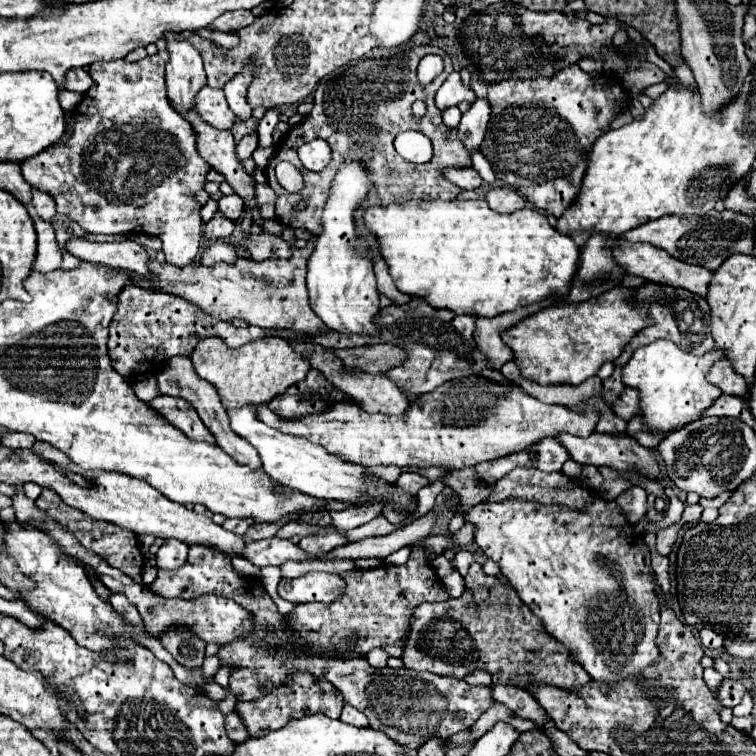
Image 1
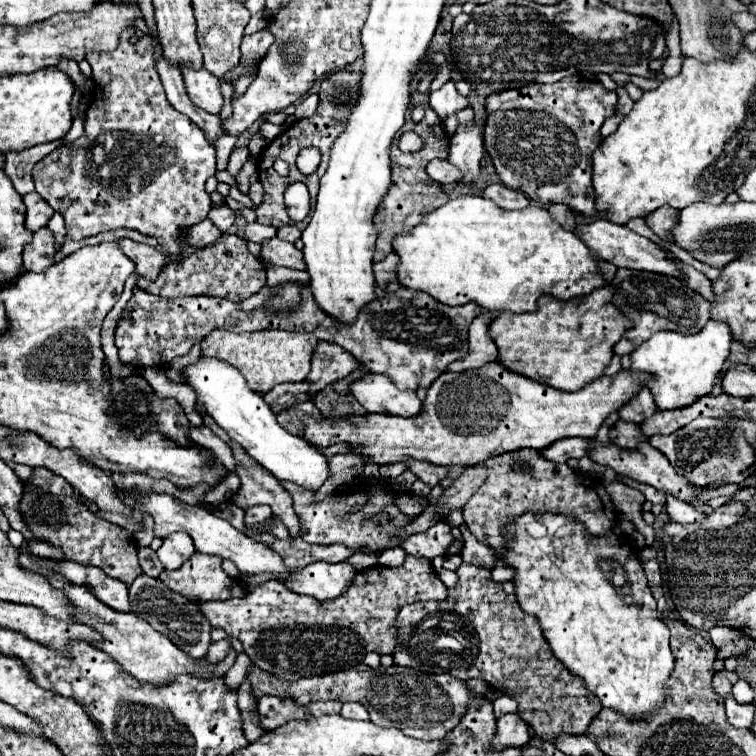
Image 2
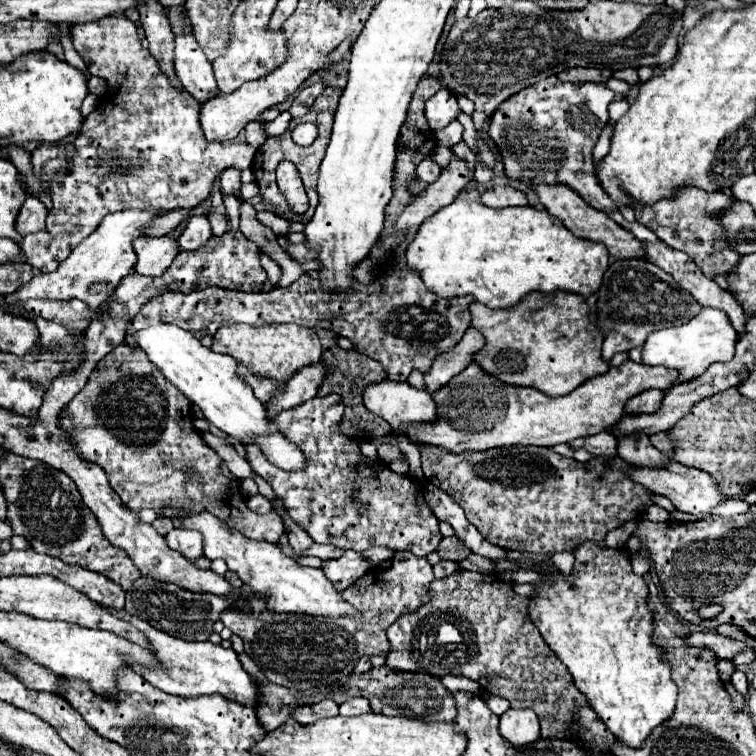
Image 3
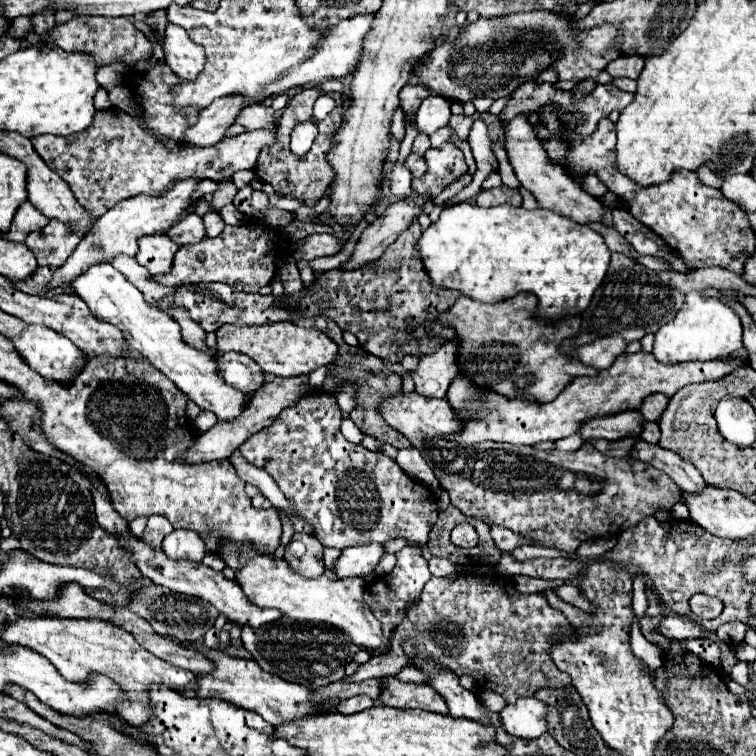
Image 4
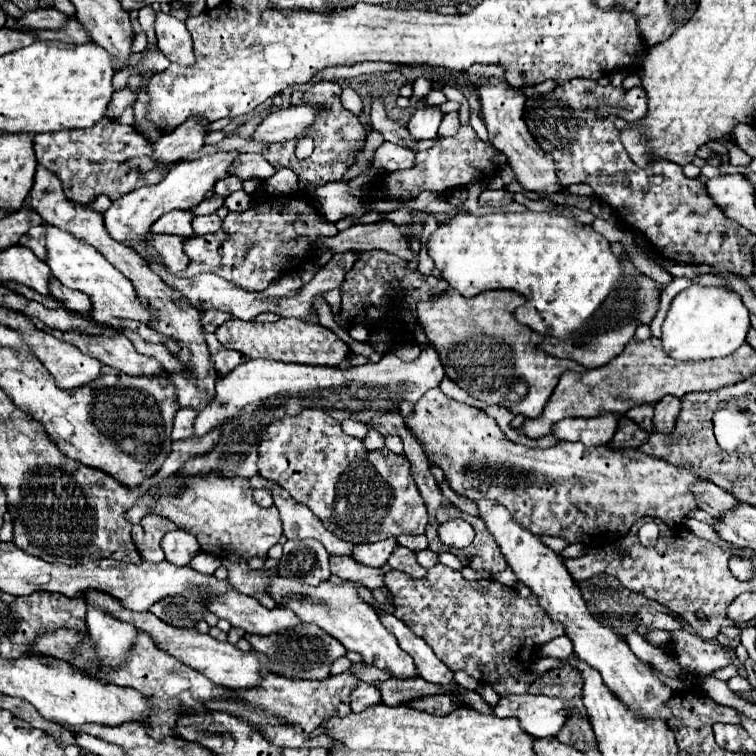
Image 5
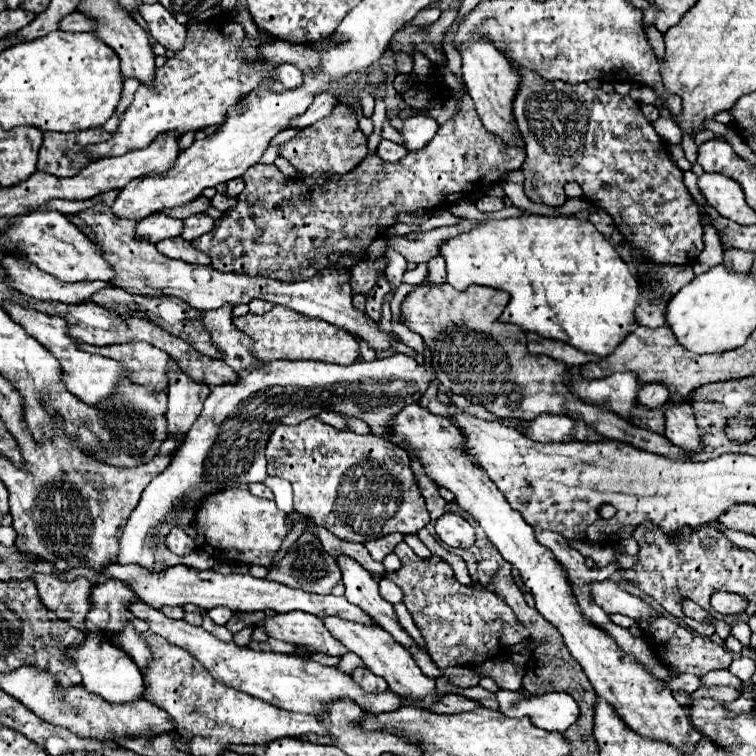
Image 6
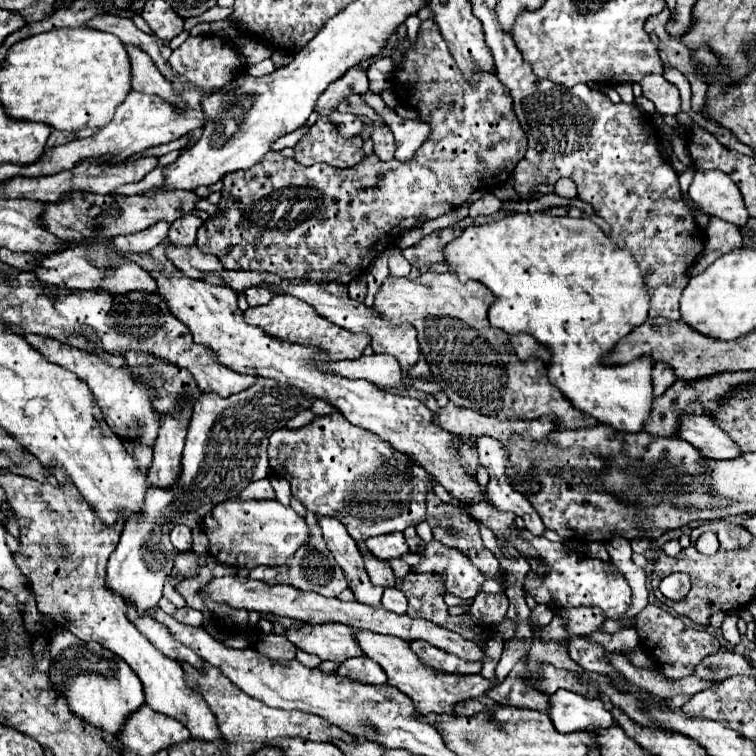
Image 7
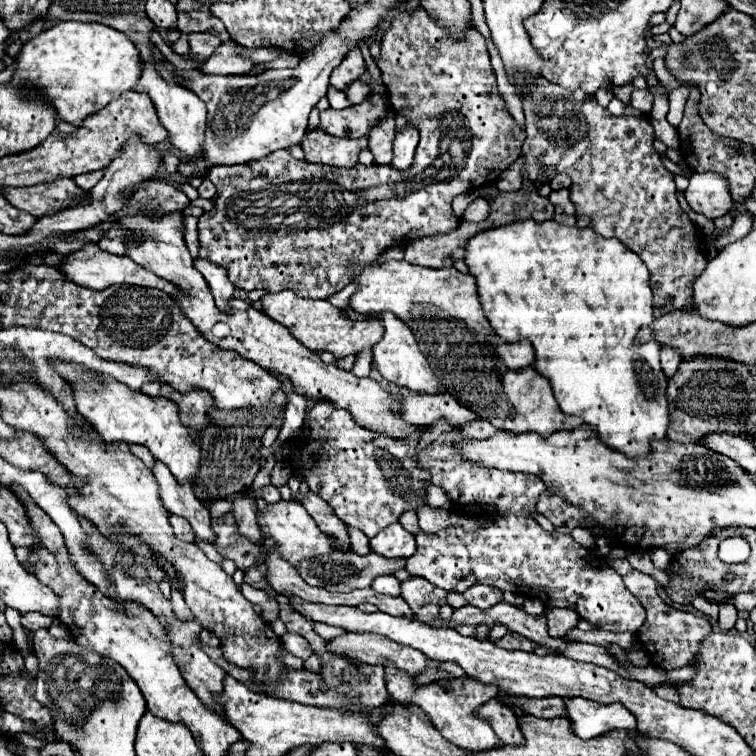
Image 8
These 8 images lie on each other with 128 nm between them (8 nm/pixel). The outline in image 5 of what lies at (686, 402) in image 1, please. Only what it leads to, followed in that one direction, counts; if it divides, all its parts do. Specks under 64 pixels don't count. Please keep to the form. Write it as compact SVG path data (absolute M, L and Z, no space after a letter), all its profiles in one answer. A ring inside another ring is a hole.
M692 284L670 304L662 326L662 348L674 360L708 360L722 358L738 350L746 342L750 328L750 312L736 292Z

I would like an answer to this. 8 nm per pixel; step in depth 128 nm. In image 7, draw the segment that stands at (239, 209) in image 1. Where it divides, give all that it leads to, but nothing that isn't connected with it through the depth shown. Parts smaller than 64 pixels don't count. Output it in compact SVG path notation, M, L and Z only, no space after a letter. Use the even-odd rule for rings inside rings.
M194 214L182 216L178 222L172 222L168 240L172 240L172 244L180 244L180 246L196 244L196 232L202 224L204 224L202 218L194 216Z

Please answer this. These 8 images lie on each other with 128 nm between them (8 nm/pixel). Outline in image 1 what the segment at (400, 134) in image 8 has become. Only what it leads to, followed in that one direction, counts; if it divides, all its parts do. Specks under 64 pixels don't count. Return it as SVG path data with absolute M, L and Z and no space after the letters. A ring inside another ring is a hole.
M452 72L446 82L440 86L440 90L436 92L436 106L440 110L446 110L450 106L458 106L460 102L474 102L476 94L470 86L464 86L460 80L458 72Z

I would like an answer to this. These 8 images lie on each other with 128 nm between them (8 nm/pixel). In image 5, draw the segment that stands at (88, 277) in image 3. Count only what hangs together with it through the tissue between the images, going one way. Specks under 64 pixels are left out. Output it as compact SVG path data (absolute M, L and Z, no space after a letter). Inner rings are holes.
M218 152L214 156L204 156L194 162L174 164L172 172L168 172L168 176L164 176L164 180L160 180L158 184L132 190L126 196L112 202L112 206L104 212L104 226L106 226L108 234L124 246L134 246L136 242L142 242L150 234L150 226L162 214L172 212L174 208L176 210L190 210L192 206L200 204L204 200L206 192L214 190L216 180L228 176L226 170L232 166L232 162L238 156L240 156L238 152Z

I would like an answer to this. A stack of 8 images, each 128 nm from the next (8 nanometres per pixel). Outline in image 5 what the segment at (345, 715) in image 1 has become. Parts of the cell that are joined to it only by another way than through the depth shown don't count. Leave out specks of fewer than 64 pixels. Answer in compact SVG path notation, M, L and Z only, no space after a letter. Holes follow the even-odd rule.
M360 682L352 692L352 700L350 700L352 712L362 712L364 708L374 706L374 704L380 704L380 692L376 690L374 684Z

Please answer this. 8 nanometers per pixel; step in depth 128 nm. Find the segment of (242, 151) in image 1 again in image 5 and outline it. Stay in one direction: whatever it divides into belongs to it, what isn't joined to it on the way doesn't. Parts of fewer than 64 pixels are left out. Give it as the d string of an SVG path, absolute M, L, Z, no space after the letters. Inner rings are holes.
M214 194L214 196L202 200L196 208L192 208L192 212L194 212L196 216L204 216L204 214L214 214L214 212L216 212L218 208L222 208L222 206L224 206L224 196Z

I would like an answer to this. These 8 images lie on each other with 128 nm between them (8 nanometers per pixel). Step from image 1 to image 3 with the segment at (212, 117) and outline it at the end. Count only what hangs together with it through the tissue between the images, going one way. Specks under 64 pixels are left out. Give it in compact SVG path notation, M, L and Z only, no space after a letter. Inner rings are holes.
M192 34L176 36L176 76L190 96L194 96L200 104L208 102L218 94L216 80L212 74L212 64L206 60L200 46Z

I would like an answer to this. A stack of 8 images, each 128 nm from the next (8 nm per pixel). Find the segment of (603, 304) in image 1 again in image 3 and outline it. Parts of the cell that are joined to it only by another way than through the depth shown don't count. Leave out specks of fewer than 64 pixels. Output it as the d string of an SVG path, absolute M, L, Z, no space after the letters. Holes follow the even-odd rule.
M532 292L514 308L492 310L474 302L470 312L470 326L478 328L486 338L486 346L476 354L474 362L506 384L532 386L548 396L562 396L610 368L600 354L604 336L596 324L596 296Z

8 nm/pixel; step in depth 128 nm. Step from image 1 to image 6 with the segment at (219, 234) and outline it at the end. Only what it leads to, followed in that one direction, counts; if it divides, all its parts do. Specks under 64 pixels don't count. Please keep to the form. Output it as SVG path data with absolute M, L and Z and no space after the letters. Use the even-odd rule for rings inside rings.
M156 214L156 216L148 216L148 220L142 220L136 230L138 230L138 236L144 236L144 240L156 244L164 238L174 238L174 236L180 236L182 234L182 226L184 222L178 220L178 218L170 218L166 214Z

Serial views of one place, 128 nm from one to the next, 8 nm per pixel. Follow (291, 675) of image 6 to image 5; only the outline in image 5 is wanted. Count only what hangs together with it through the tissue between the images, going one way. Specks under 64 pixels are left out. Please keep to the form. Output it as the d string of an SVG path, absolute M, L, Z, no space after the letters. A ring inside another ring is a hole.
M86 590L82 598L84 598L86 606L100 608L106 614L114 616L116 620L124 620L128 624L134 624L142 632L148 632L152 636L154 644L160 650L168 652L170 656L174 656L182 664L188 664L190 668L198 670L208 680L212 680L214 684L220 684L224 688L232 688L232 690L254 688L262 680L260 670L268 670L268 658L264 654L258 654L258 652L252 652L252 650L250 652L242 652L230 642L218 642L208 634L200 634L196 628L172 628L172 626L164 624L160 618L152 616L152 612L128 612L128 608L120 608L120 604L116 604L116 600L112 600L112 596L106 596L104 592L96 592L96 590L88 592Z

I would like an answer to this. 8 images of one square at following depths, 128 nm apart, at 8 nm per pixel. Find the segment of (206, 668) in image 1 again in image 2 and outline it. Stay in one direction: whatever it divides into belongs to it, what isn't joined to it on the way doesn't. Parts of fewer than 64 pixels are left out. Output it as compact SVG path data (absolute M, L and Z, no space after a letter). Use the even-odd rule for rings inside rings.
M220 640L220 642L214 642L210 646L210 650L208 650L206 656L208 656L210 662L222 662L226 658L226 654L230 652L230 648L232 648L230 640Z

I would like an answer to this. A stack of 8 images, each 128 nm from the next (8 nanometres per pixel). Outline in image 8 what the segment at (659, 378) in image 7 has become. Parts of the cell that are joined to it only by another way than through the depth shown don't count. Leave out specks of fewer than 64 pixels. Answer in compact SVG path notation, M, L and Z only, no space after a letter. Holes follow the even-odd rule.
M662 348L660 352L660 362L662 362L662 372L672 378L678 370L678 364L680 364L680 354L674 350L674 348Z

